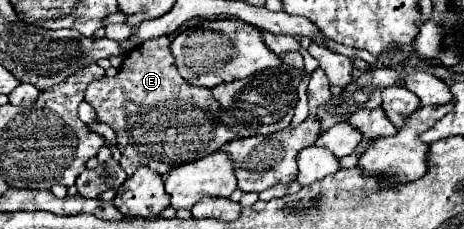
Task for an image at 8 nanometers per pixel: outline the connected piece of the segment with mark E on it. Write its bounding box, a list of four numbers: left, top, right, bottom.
[86,36,236,176]

